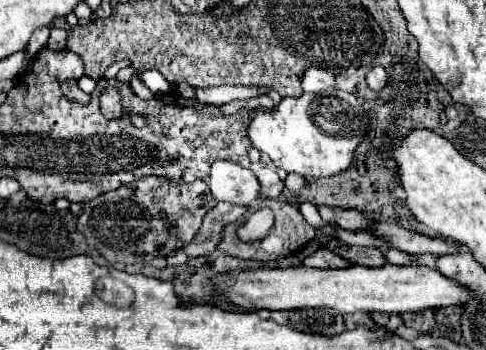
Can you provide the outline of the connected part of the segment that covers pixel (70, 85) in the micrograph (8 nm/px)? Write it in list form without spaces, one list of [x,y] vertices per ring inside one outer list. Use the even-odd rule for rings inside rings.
[[[65,81],[61,85],[61,91],[67,99],[73,99],[73,101],[79,101],[79,103],[89,103],[89,95],[83,93],[79,87],[77,87],[77,81]]]

